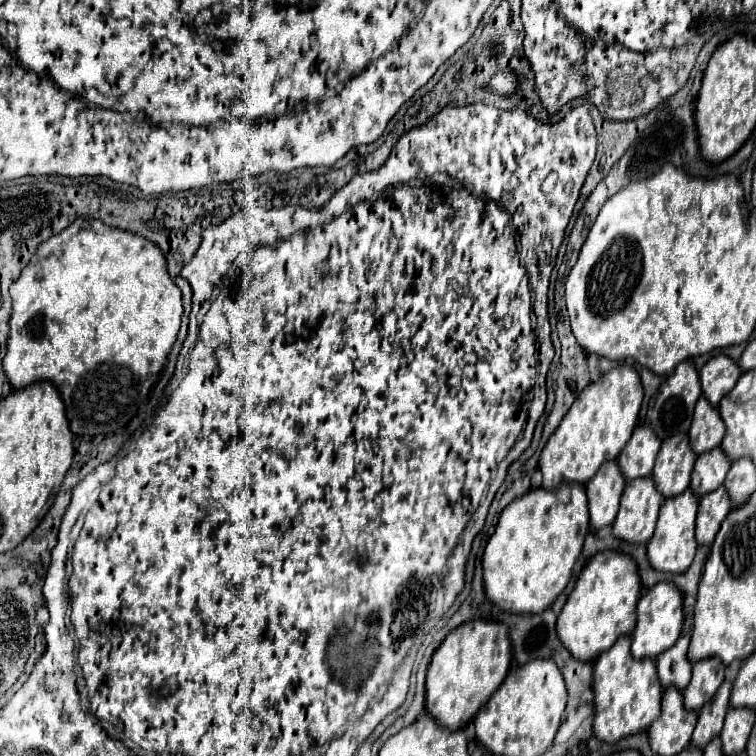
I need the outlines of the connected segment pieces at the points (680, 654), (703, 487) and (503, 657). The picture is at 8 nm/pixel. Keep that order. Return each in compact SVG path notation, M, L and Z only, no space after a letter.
M681 636L675 646L665 650L657 656L657 672L661 686L679 686L679 690L685 690L685 686L691 680L691 662L687 658L689 638Z
M721 448L699 454L693 476L691 476L691 488L695 490L695 494L703 496L719 488L727 476L729 466L731 466L731 460Z
M471 620L457 626L435 650L427 670L427 712L449 730L465 728L479 706L499 688L511 664L509 630L501 622Z

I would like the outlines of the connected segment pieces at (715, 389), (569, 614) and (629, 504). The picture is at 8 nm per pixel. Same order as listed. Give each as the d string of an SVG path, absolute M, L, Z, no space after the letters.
M715 356L701 368L701 386L703 394L713 406L719 406L721 398L733 390L737 380L741 378L739 364L729 356Z
M605 550L595 554L577 578L575 590L567 598L557 630L563 646L579 660L595 660L603 650L611 648L619 634L631 634L637 622L637 600L641 594L641 576L637 562L623 552Z
M651 476L627 482L619 514L613 522L613 534L625 542L649 542L663 500Z

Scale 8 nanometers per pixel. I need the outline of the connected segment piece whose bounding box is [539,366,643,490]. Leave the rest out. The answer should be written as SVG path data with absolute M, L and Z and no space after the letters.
M617 366L589 384L577 396L541 452L539 470L543 472L543 488L553 490L561 482L585 484L603 462L615 460L633 434L641 402L641 378L631 366Z

